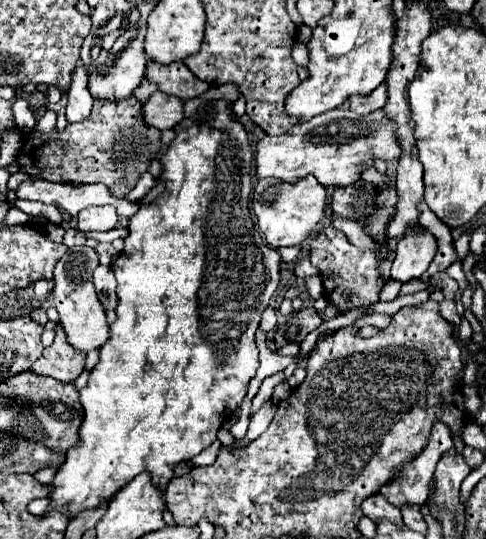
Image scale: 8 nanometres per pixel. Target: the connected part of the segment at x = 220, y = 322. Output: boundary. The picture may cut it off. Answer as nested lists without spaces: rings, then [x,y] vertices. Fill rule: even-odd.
[[[224,100],[216,102],[216,106],[208,106],[200,118],[204,120],[194,120],[194,118],[184,118],[176,128],[176,138],[170,144],[168,152],[162,156],[162,166],[164,174],[156,180],[154,190],[142,200],[140,210],[130,218],[128,230],[130,236],[124,238],[124,250],[122,256],[116,258],[114,262],[114,274],[118,280],[118,308],[116,308],[116,322],[110,326],[112,328],[112,338],[102,346],[100,350],[100,362],[94,366],[90,372],[90,380],[86,388],[80,390],[80,404],[84,408],[84,418],[82,418],[82,428],[78,430],[80,440],[78,446],[70,448],[66,452],[66,458],[62,466],[56,470],[54,480],[48,484],[50,486],[50,506],[46,508],[44,514],[48,512],[62,512],[68,518],[76,518],[80,512],[98,508],[102,502],[112,500],[112,496],[124,488],[136,474],[148,472],[150,480],[156,482],[156,488],[166,490],[166,484],[174,478],[174,468],[182,460],[192,460],[196,454],[206,450],[214,440],[216,432],[222,428],[222,424],[230,418],[230,414],[238,408],[242,398],[246,396],[246,388],[250,380],[256,376],[258,370],[258,348],[254,342],[254,334],[260,324],[260,316],[264,308],[268,306],[274,290],[278,288],[280,282],[280,254],[272,250],[264,238],[254,232],[254,222],[250,218],[248,210],[248,196],[252,192],[252,146],[248,142],[248,134],[244,126],[238,120],[232,120],[228,112],[228,104]],[[212,108],[216,108],[216,116],[210,118]]]

